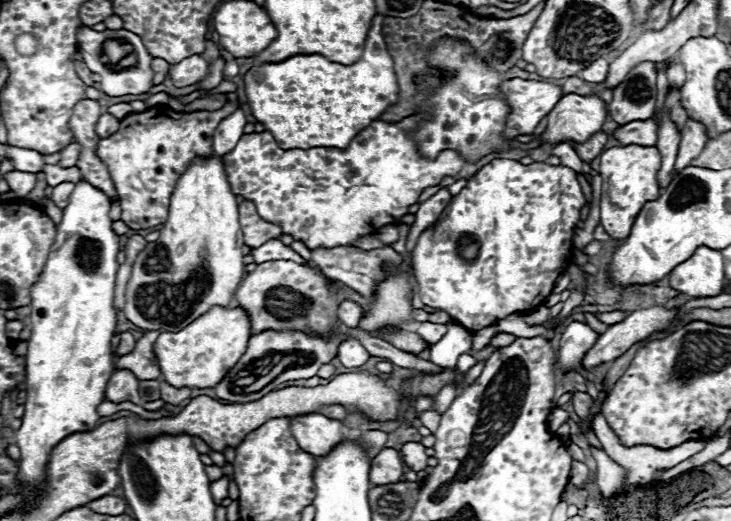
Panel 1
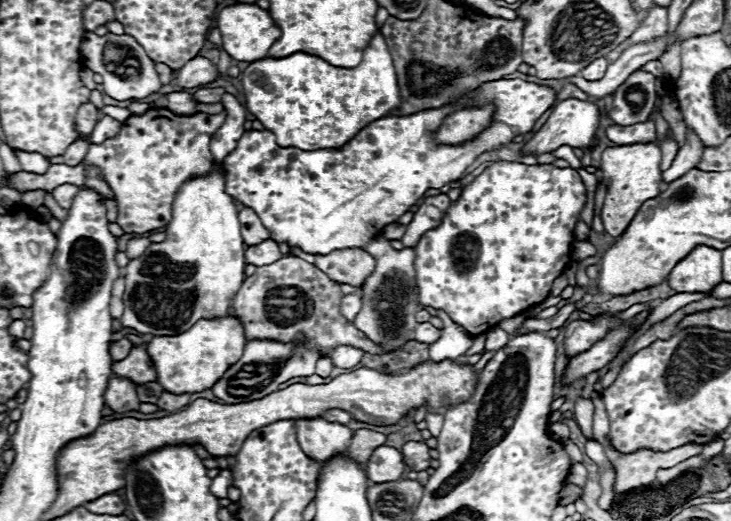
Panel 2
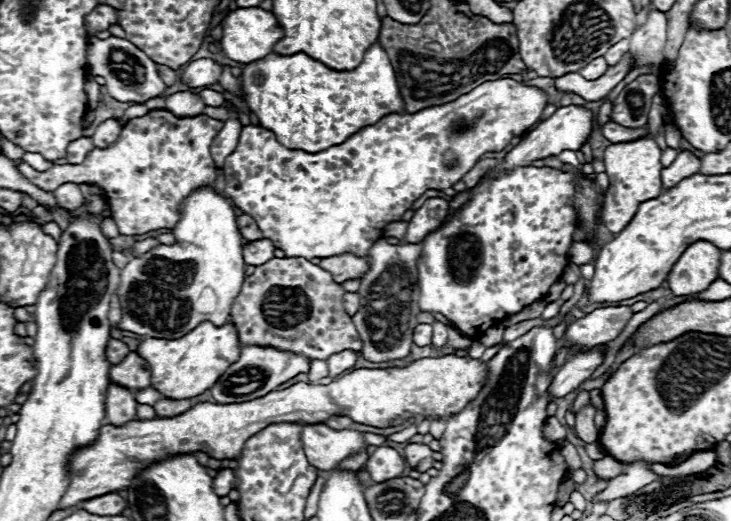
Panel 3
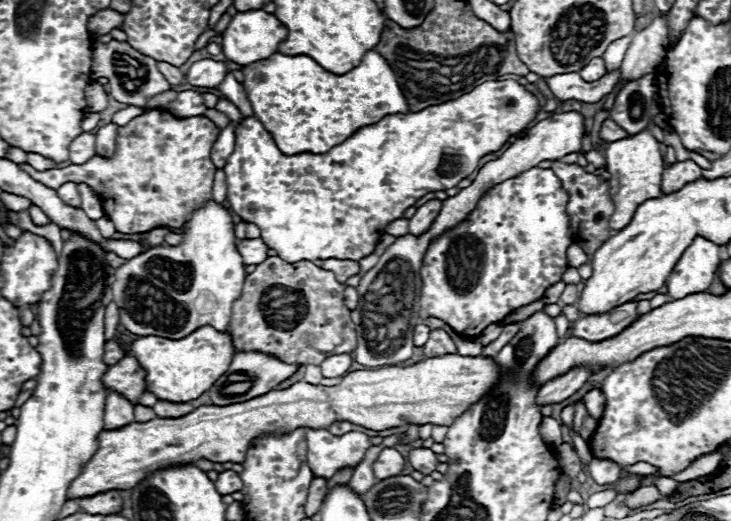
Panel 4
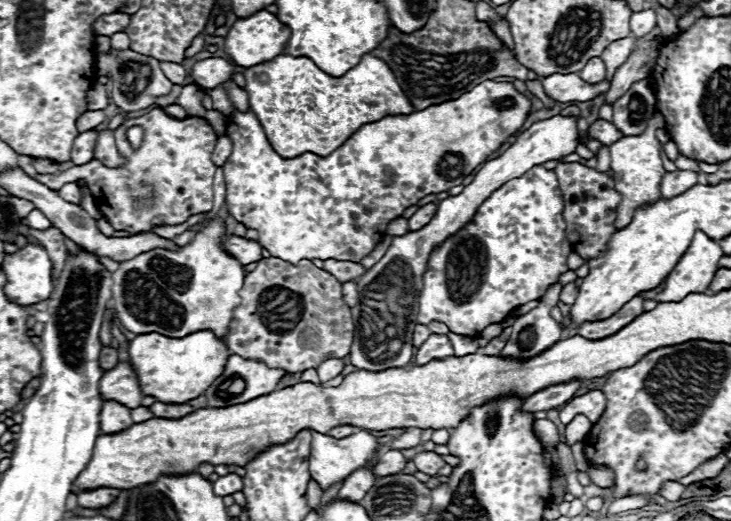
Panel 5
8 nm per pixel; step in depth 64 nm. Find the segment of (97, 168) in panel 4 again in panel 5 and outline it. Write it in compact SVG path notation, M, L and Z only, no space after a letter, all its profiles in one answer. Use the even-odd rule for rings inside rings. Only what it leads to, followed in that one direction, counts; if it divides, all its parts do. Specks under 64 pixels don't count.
M154 108L154 110L150 110L144 116L124 120L114 130L116 146L118 146L120 154L128 158L128 164L124 164L122 168L110 170L102 162L92 160L92 162L88 162L84 166L74 166L74 168L62 172L62 174L38 174L38 182L44 182L44 186L52 186L52 190L58 190L60 186L64 186L64 182L86 180L86 186L90 188L98 210L112 224L114 230L122 230L122 232L130 232L130 234L150 232L156 226L182 224L192 214L200 214L200 212L212 210L212 176L214 176L216 166L212 164L210 156L212 156L216 138L218 138L216 132L212 130L212 126L204 118L190 116L190 118L178 120L178 118L168 116L162 108ZM136 124L140 124L144 128L144 140L142 140L142 146L138 150L132 150L132 146L126 140L126 130L130 126L136 126Z

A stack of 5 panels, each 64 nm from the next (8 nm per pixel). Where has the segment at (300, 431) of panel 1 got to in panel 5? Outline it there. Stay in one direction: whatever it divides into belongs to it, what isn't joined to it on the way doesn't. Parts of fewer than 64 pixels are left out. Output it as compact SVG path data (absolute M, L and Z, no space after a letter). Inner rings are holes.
M366 430L352 434L352 436L346 436L346 438L340 438L340 440L326 436L326 434L320 434L320 432L312 432L312 454L308 458L308 464L310 464L308 472L310 472L312 480L316 480L322 490L328 490L332 484L342 482L352 472L364 468L374 458L378 446L380 446L378 438Z

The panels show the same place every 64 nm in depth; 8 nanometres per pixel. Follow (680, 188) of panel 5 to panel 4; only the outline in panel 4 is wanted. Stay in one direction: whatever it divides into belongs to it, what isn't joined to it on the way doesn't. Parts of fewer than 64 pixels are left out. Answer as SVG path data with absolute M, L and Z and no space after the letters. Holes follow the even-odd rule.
M676 162L662 174L662 192L672 194L676 190L682 190L688 182L694 182L696 178L702 178L702 168L690 162Z

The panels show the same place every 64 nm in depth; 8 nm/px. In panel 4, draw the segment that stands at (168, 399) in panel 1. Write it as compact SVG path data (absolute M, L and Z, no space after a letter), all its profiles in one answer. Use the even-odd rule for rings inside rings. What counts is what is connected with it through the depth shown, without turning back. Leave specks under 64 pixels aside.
M158 400L152 410L156 412L156 416L160 418L178 418L178 416L184 416L188 412L192 412L192 404L190 402L182 402L182 404L174 404L174 402L164 402L164 400Z

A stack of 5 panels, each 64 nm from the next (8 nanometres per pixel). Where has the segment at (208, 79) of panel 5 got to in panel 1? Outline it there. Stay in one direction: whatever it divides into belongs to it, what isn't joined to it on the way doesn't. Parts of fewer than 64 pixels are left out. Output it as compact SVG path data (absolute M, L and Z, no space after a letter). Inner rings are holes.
M190 56L186 60L182 60L180 64L174 64L170 66L170 80L174 82L174 86L182 88L182 86L192 86L192 84L198 84L202 82L206 76L210 74L210 68L208 68L208 62L202 58L202 56Z

